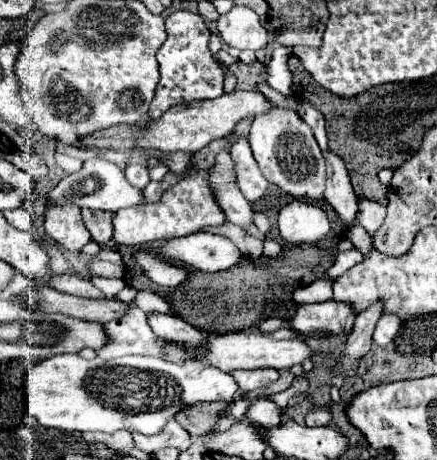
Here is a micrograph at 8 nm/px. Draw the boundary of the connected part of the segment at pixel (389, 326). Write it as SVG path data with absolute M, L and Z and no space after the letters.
M392 315L380 317L380 321L374 329L374 343L376 345L388 345L394 339L394 335L398 333L398 329L400 329L400 321L396 317L392 317Z

